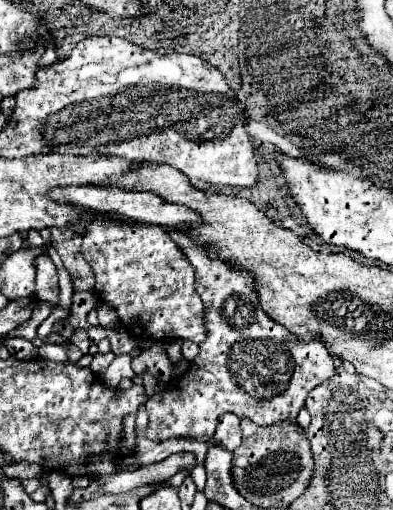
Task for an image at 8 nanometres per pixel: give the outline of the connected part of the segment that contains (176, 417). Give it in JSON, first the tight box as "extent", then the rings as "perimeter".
{"extent":[146,231,336,441],"perimeter":[[[172,231],[170,235],[172,235],[172,241],[184,251],[188,261],[196,269],[196,291],[200,293],[206,305],[204,323],[206,323],[208,337],[204,343],[200,343],[200,353],[192,361],[192,367],[188,367],[180,377],[168,383],[164,393],[148,399],[150,417],[148,417],[146,437],[152,441],[166,441],[172,437],[192,437],[198,441],[200,439],[208,441],[214,435],[218,417],[224,413],[236,413],[238,417],[246,417],[262,427],[276,425],[280,421],[296,421],[298,411],[304,407],[308,393],[314,387],[334,377],[334,371],[336,371],[334,357],[328,353],[324,343],[320,341],[302,343],[292,333],[288,333],[288,329],[272,321],[260,307],[258,295],[252,289],[252,279],[246,273],[218,259],[206,257],[204,249],[194,245],[186,233]]]}

